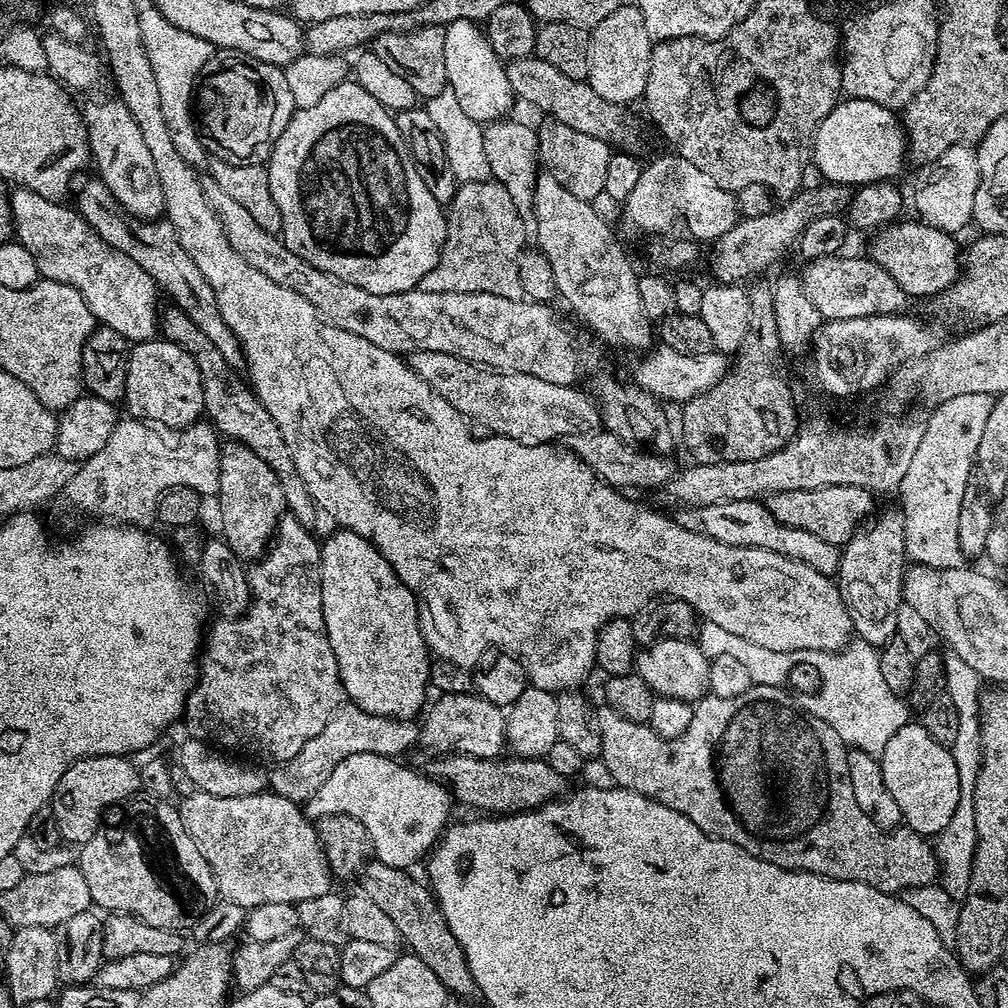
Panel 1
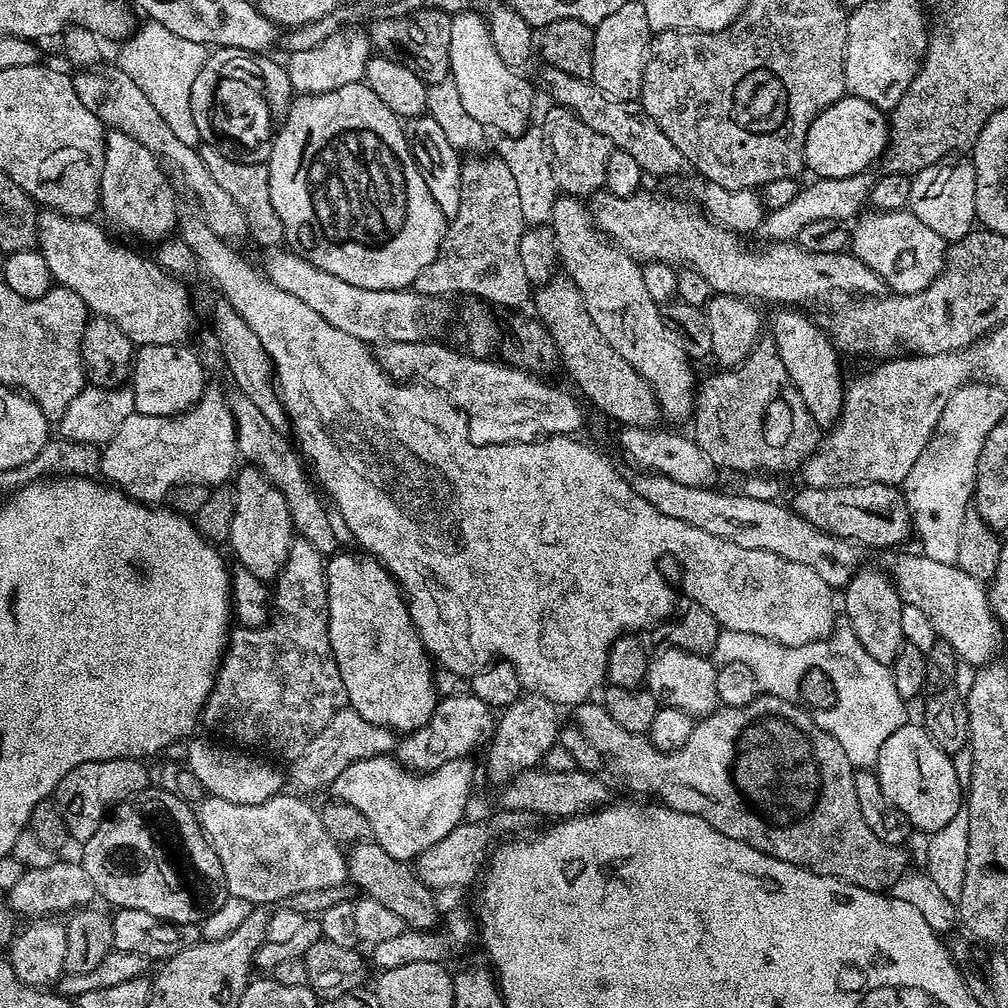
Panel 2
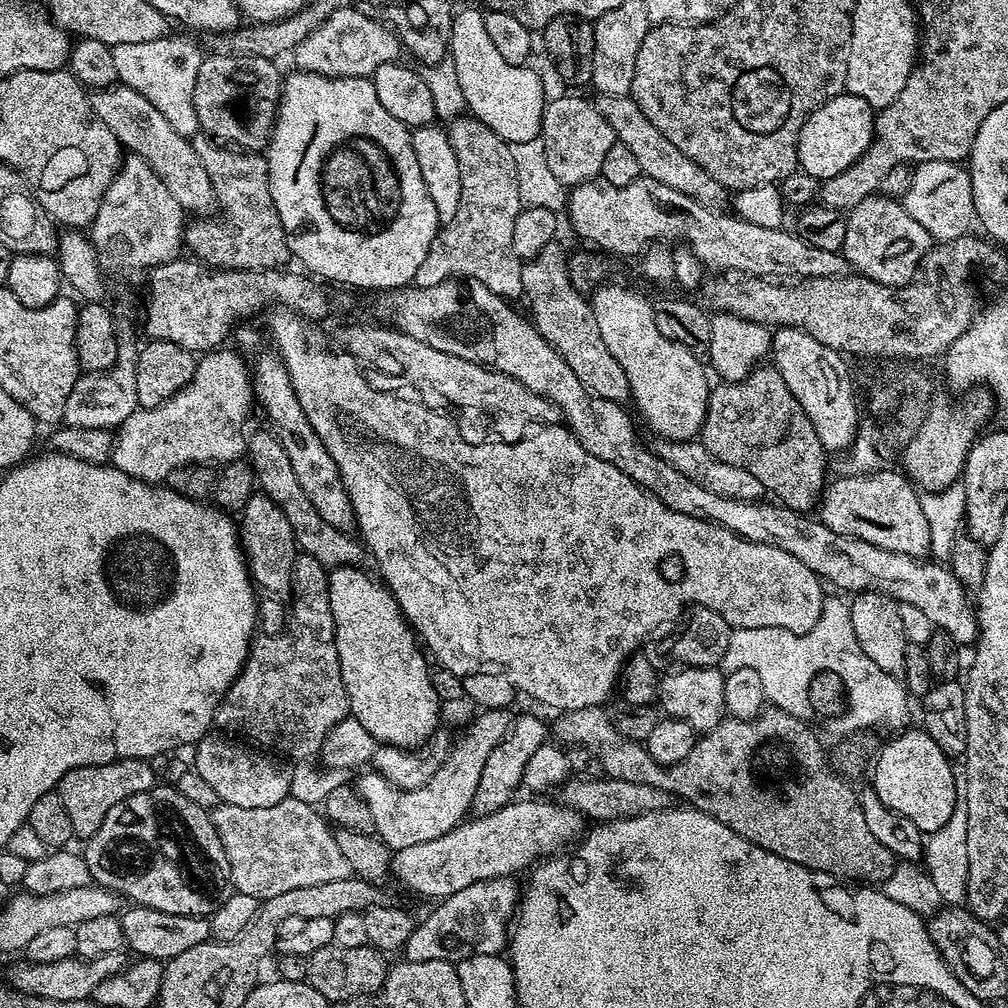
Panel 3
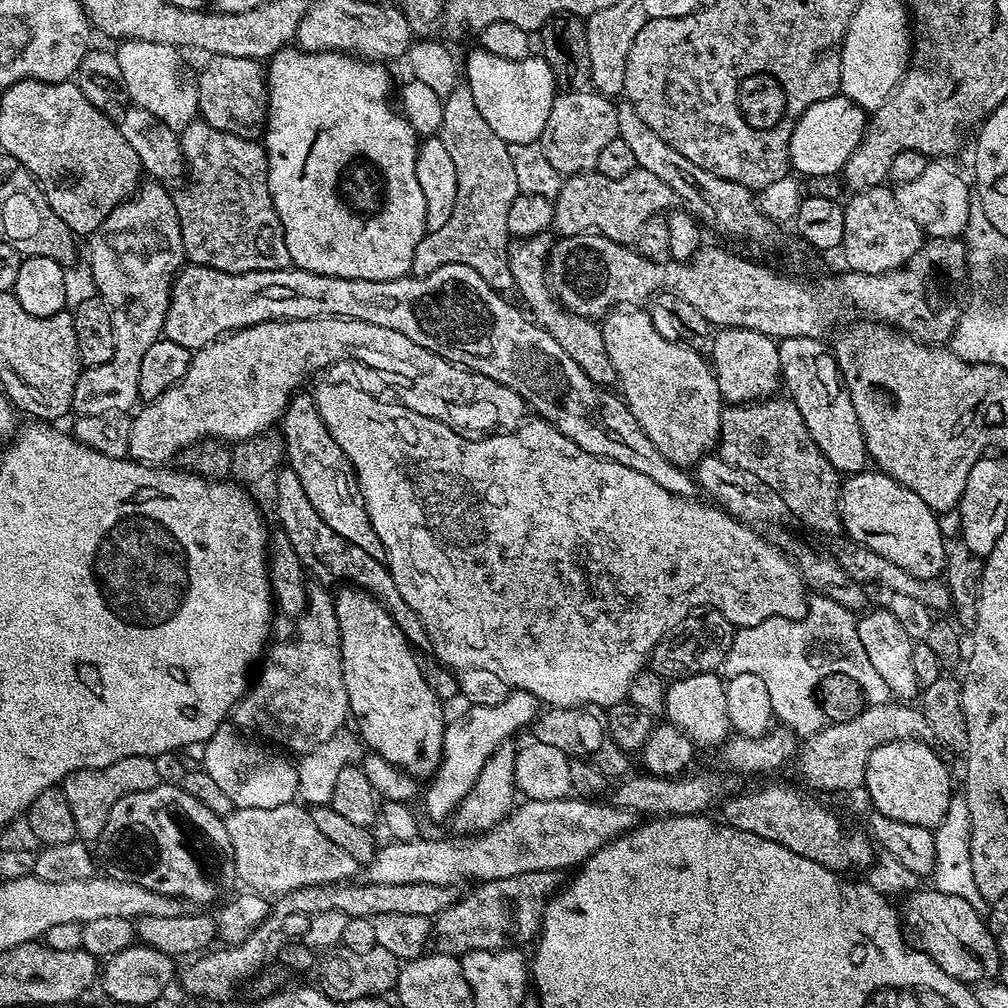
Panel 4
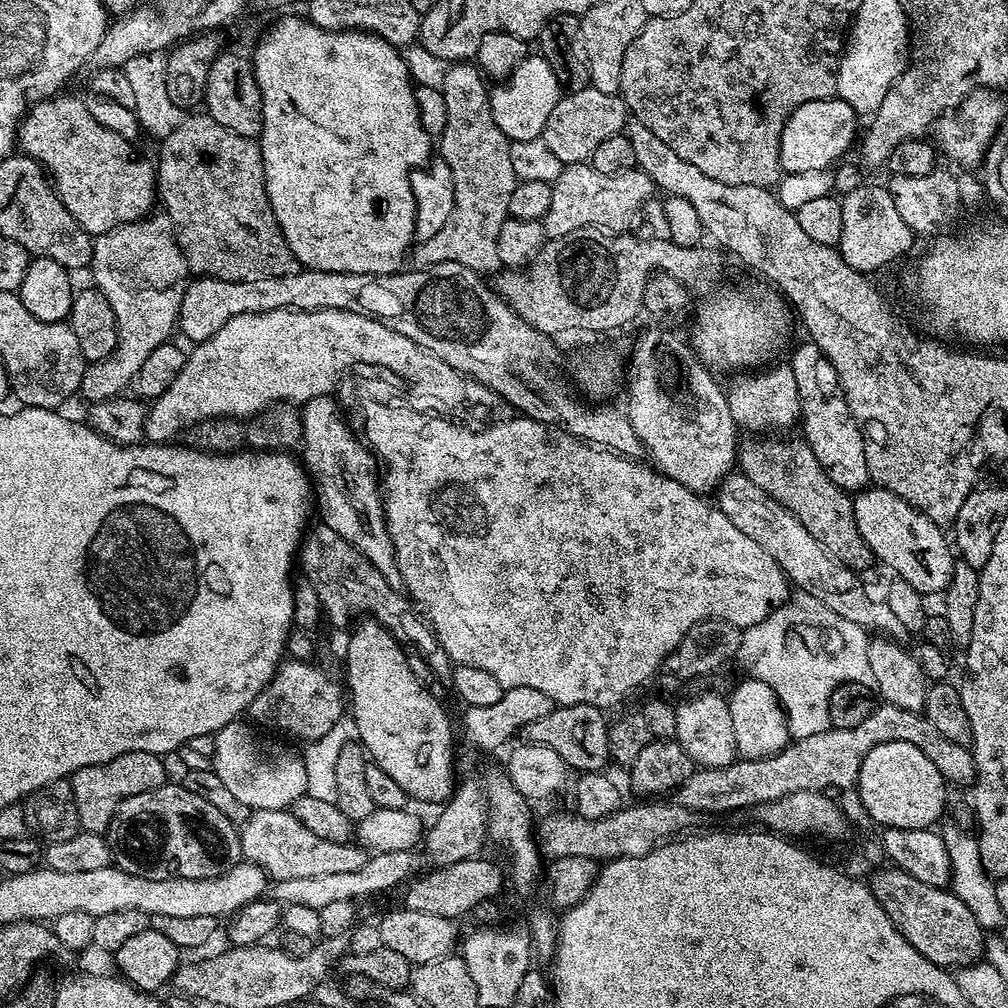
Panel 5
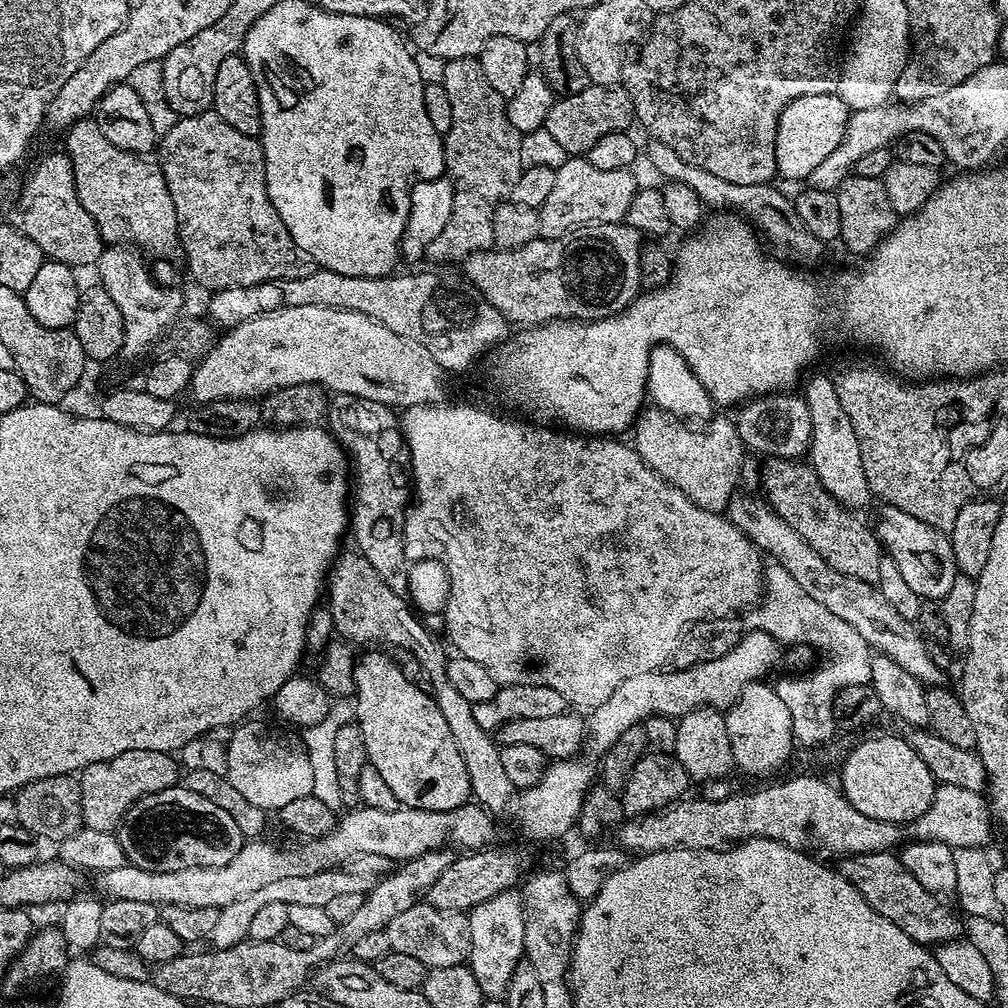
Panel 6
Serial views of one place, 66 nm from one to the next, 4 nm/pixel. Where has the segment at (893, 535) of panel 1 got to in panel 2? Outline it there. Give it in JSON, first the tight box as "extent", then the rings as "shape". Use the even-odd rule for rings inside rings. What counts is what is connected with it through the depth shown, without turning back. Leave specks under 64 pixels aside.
{"extent":[842,566,906,666],"shape":[[[867,566],[861,567],[850,578],[848,585],[842,589],[844,596],[844,608],[842,604],[842,612],[848,615],[846,620],[847,627],[854,630],[854,634],[858,638],[858,642],[862,642],[862,646],[866,650],[866,654],[870,654],[870,658],[878,658],[878,662],[882,662],[886,666],[891,665],[897,654],[902,650],[906,643],[902,634],[902,606],[904,601],[901,600],[895,584],[892,583],[891,576],[887,571],[879,570],[875,572]]]}

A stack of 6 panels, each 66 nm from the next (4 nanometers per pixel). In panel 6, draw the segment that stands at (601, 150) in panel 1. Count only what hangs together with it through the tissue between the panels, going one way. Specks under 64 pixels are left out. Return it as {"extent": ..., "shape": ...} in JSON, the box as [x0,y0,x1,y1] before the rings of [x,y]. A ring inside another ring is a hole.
{"extent":[546,86,634,154],"shape":[[[590,86],[578,94],[559,97],[553,103],[552,109],[549,110],[546,127],[551,137],[558,142],[559,146],[562,146],[564,153],[587,154],[590,146],[594,146],[594,142],[598,138],[602,138],[605,134],[625,131],[629,127],[627,124],[633,123],[633,120],[634,113],[630,102],[630,94],[623,86]]]}

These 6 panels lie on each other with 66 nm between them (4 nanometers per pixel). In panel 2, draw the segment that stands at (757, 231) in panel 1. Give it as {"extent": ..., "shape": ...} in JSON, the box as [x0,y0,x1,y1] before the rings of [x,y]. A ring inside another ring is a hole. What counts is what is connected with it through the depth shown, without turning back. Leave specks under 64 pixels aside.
{"extent":[758,171,873,242],"shape":[[[871,171],[859,172],[850,178],[821,176],[813,179],[811,181],[813,184],[804,184],[786,206],[773,208],[765,215],[758,229],[759,235],[764,235],[763,239],[768,242],[792,242],[803,228],[810,226],[810,222],[818,222],[821,218],[834,218],[845,222],[855,221],[869,203],[873,179]]]}

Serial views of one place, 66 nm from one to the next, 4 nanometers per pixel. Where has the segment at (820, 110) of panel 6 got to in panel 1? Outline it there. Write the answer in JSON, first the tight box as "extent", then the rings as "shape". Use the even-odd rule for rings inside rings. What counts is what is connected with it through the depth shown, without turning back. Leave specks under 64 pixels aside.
{"extent":[812,98,908,186],"shape":[[[844,98],[833,106],[826,118],[822,118],[812,143],[812,160],[814,168],[824,175],[821,177],[827,183],[859,186],[883,180],[895,181],[896,175],[903,170],[904,164],[906,165],[907,150],[908,138],[904,134],[901,117],[893,109],[878,106],[878,102]]]}

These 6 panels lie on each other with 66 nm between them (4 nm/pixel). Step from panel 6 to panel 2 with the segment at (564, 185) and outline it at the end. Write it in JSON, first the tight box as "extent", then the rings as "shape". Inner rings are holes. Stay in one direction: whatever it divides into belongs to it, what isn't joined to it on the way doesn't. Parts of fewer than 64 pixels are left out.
{"extent":[590,190,886,306],"shape":[[[601,190],[591,197],[590,211],[597,228],[630,258],[693,268],[716,294],[777,300],[780,306],[804,306],[800,304],[823,296],[875,298],[886,288],[882,278],[851,251],[814,254],[795,242],[768,242],[764,249],[747,248],[737,233],[717,224],[703,211],[695,212],[680,200],[663,200],[647,190],[632,196],[615,196]]]}

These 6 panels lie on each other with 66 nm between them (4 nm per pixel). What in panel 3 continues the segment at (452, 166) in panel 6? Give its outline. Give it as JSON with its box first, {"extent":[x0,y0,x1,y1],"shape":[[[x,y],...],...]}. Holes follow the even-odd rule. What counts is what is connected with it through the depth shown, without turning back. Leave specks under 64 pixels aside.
{"extent":[414,115,524,298],"shape":[[[471,115],[456,117],[446,128],[448,138],[458,159],[458,170],[462,176],[461,201],[458,202],[454,218],[441,227],[436,233],[434,242],[430,242],[426,258],[422,266],[418,266],[418,274],[414,281],[415,287],[438,286],[438,282],[463,278],[477,280],[494,294],[505,298],[523,297],[522,290],[522,260],[516,256],[513,245],[515,218],[524,207],[519,196],[518,173],[514,158],[510,153],[510,145],[500,139],[494,131],[486,127]]]}

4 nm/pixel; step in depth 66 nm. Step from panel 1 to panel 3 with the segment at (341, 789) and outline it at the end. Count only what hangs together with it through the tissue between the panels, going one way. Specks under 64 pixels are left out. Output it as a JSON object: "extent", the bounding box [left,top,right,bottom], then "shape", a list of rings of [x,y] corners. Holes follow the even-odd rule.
{"extent":[354,708,514,850],"shape":[[[486,708],[475,714],[477,716],[469,722],[468,729],[453,739],[447,758],[442,766],[438,766],[438,770],[434,770],[426,786],[418,786],[418,790],[398,790],[375,770],[359,773],[360,781],[355,781],[354,787],[374,817],[375,835],[387,848],[395,850],[418,846],[420,840],[442,838],[442,834],[456,827],[472,812],[474,790],[478,790],[478,778],[482,778],[486,758],[490,758],[490,750],[498,746],[514,719],[513,713],[507,708]]]}

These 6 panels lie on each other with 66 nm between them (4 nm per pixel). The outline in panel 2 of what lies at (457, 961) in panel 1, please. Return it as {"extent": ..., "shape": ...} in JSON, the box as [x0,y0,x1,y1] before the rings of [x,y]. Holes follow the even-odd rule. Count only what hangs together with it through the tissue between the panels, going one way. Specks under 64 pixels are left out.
{"extent":[347,839,442,930],"shape":[[[371,839],[360,841],[347,849],[348,880],[361,888],[363,895],[374,902],[382,902],[409,929],[432,930],[441,923],[442,911],[436,905],[433,889],[421,882],[416,869],[411,863],[390,858],[382,846],[378,846]]]}

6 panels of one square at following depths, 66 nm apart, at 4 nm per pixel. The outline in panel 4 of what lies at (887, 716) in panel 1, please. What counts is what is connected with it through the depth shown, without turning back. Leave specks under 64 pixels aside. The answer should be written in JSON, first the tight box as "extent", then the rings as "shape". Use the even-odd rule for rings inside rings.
{"extent":[722,595,890,738],"shape":[[[813,595],[808,602],[808,613],[801,620],[784,620],[780,616],[770,618],[766,622],[758,622],[758,626],[737,628],[736,637],[730,646],[730,654],[724,660],[722,669],[725,677],[738,674],[758,674],[770,694],[770,706],[773,717],[783,727],[788,728],[798,738],[807,738],[820,731],[825,719],[820,702],[817,700],[817,688],[824,678],[832,674],[846,674],[861,688],[868,704],[889,703],[890,693],[886,682],[874,670],[866,650],[862,650],[862,642],[858,642],[856,629],[857,617],[847,608],[838,606],[836,602],[825,596]]]}

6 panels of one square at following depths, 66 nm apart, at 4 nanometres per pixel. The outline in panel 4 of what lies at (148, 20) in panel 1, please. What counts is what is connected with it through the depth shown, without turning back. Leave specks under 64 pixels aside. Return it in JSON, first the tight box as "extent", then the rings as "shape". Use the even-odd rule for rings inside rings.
{"extent":[115,41,200,134],"shape":[[[123,41],[115,49],[118,66],[122,70],[122,88],[133,105],[148,110],[177,134],[197,119],[200,107],[195,83],[184,81],[180,73],[181,53],[174,46],[162,42]]]}

